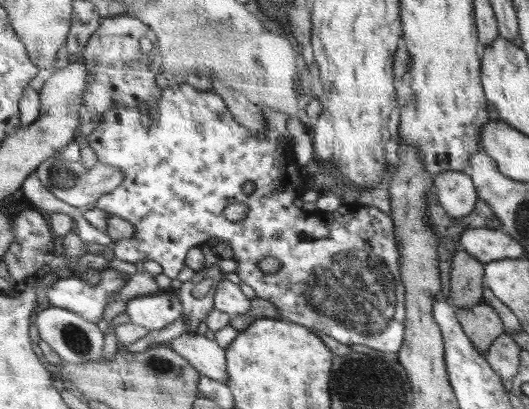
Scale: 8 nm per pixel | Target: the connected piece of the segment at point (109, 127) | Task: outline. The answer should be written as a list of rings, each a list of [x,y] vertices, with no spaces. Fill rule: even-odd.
[[[183,84],[183,86],[171,86],[164,90],[163,98],[155,105],[155,114],[161,118],[157,120],[155,124],[159,126],[161,132],[153,132],[151,136],[141,136],[139,134],[139,120],[131,120],[131,107],[125,105],[119,105],[111,109],[105,116],[102,117],[102,121],[98,124],[98,127],[89,135],[87,139],[92,144],[92,147],[97,151],[100,160],[105,164],[116,166],[123,169],[126,172],[127,178],[125,182],[109,194],[102,196],[96,206],[100,209],[106,210],[117,216],[122,216],[127,220],[130,220],[138,230],[136,237],[131,239],[117,240],[114,242],[114,253],[117,259],[121,259],[125,262],[137,264],[141,260],[154,260],[157,261],[164,273],[169,278],[174,279],[179,276],[179,272],[185,268],[187,264],[187,255],[194,247],[201,246],[205,243],[212,245],[218,244],[220,241],[226,241],[231,246],[233,251],[233,259],[236,260],[237,266],[235,274],[239,276],[241,283],[248,284],[255,290],[257,297],[268,300],[275,305],[276,311],[280,314],[279,318],[283,320],[293,321],[295,324],[305,324],[307,328],[315,328],[315,330],[321,330],[325,332],[327,336],[335,338],[341,342],[341,344],[363,344],[363,346],[369,346],[375,350],[381,350],[386,353],[395,354],[401,348],[401,342],[404,342],[403,338],[403,322],[407,318],[407,305],[405,304],[405,287],[402,281],[402,274],[399,274],[399,246],[395,246],[396,234],[393,234],[393,223],[389,216],[385,216],[381,210],[377,210],[375,206],[359,206],[358,204],[342,204],[337,210],[337,226],[328,226],[324,218],[319,218],[319,213],[310,214],[305,216],[303,210],[291,210],[293,208],[293,202],[295,198],[302,196],[307,188],[305,184],[306,175],[303,173],[303,166],[300,165],[293,154],[287,156],[287,152],[291,152],[293,144],[291,144],[291,134],[287,132],[285,128],[285,122],[287,122],[287,114],[279,114],[277,112],[277,128],[269,132],[265,132],[265,136],[253,133],[245,125],[242,125],[236,118],[232,116],[231,110],[228,109],[227,102],[223,100],[217,93],[213,91],[205,91],[198,88],[193,88],[193,85]],[[247,181],[253,182],[256,186],[256,190],[253,193],[243,193],[241,186]],[[242,202],[245,206],[248,206],[246,217],[239,222],[229,222],[223,214],[223,209],[231,203]],[[264,258],[276,258],[280,262],[280,268],[275,273],[265,273],[259,269],[259,261]]]

